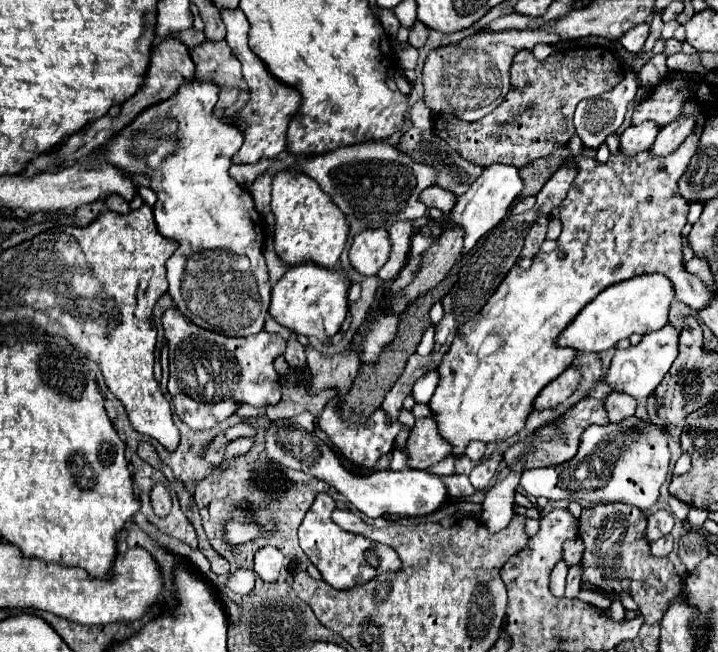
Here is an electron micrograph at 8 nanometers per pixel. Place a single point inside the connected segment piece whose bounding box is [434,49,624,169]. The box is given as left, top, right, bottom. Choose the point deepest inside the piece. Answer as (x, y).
(535, 118)

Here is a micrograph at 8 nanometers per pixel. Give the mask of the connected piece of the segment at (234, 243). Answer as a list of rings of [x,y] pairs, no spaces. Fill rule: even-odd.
[[[184,79],[178,91],[148,109],[144,109],[124,131],[114,135],[104,147],[104,159],[124,173],[150,173],[148,165],[144,161],[134,161],[130,157],[132,149],[132,133],[134,131],[146,131],[146,133],[158,133],[162,127],[162,121],[168,117],[174,117],[180,127],[176,131],[180,139],[180,147],[174,151],[172,157],[168,157],[160,169],[152,171],[156,173],[152,177],[152,189],[158,195],[158,201],[154,205],[154,219],[158,225],[158,231],[164,237],[176,239],[180,247],[172,253],[168,259],[168,293],[174,299],[174,305],[180,313],[184,313],[192,323],[196,323],[202,329],[218,331],[224,335],[254,335],[260,333],[264,327],[264,319],[268,315],[270,307],[270,283],[268,283],[268,269],[264,263],[264,229],[262,229],[262,215],[254,207],[254,199],[248,191],[242,191],[242,187],[236,183],[236,179],[228,173],[232,167],[232,157],[238,153],[244,141],[244,133],[240,125],[234,125],[226,121],[222,115],[214,111],[214,105],[218,103],[220,89],[214,83],[198,81],[198,79]],[[152,115],[158,115],[162,121],[150,121]]]

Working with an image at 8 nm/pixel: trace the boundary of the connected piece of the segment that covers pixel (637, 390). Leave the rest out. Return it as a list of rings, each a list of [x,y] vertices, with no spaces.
[[[666,325],[656,333],[644,335],[642,341],[636,347],[616,351],[616,355],[612,359],[612,365],[610,365],[610,371],[608,371],[608,377],[604,381],[616,391],[624,391],[624,393],[636,397],[638,411],[644,413],[646,397],[652,395],[652,391],[664,379],[664,375],[668,373],[670,365],[674,363],[674,359],[678,355],[678,337],[680,337],[680,331],[672,325]]]

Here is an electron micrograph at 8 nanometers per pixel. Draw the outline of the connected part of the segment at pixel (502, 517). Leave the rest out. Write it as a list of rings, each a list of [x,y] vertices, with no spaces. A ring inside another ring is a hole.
[[[522,463],[514,465],[510,469],[510,475],[502,483],[494,485],[484,495],[480,517],[482,517],[482,521],[486,521],[490,531],[500,531],[510,523],[510,519],[514,515],[514,511],[512,511],[512,507],[514,507],[514,491],[518,487],[518,477],[522,475],[522,471],[524,471]]]

